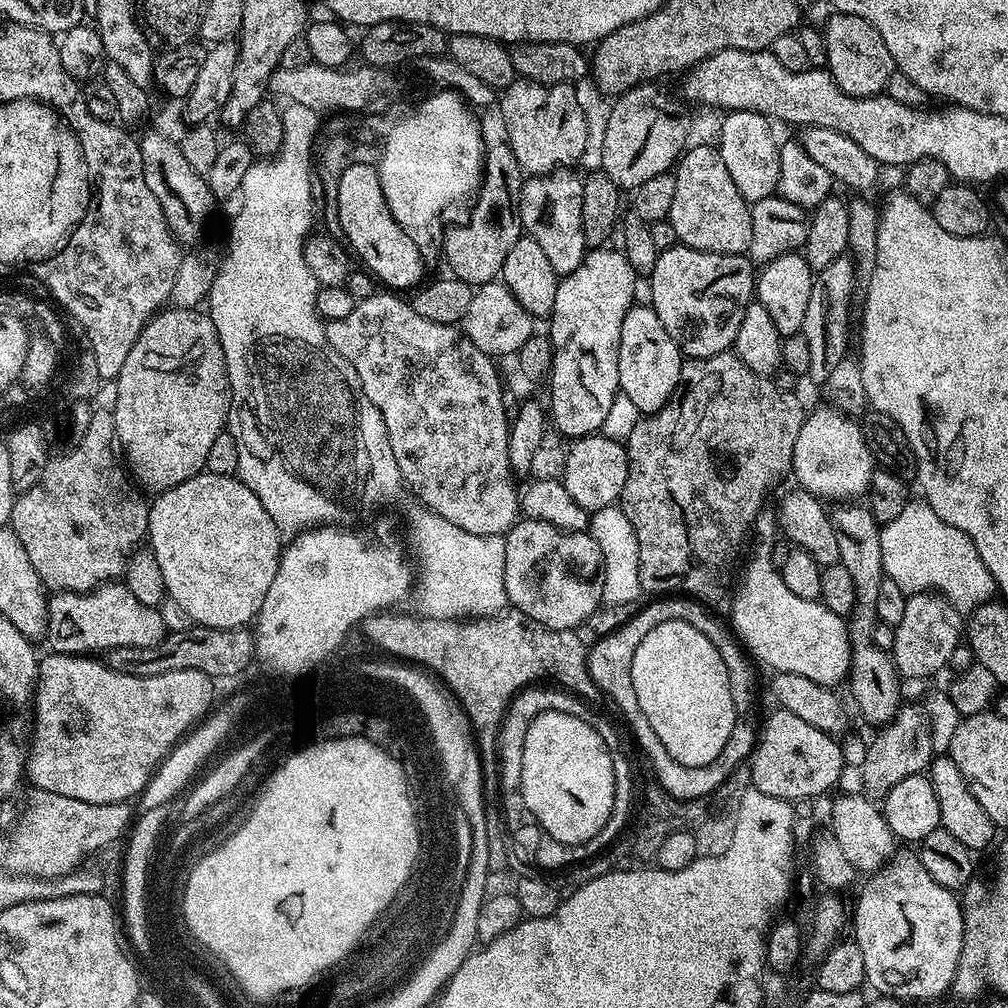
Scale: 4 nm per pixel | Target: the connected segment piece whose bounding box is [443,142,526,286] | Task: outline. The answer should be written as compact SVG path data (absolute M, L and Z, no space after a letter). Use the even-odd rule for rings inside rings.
M500 142L487 149L484 158L483 181L478 189L480 201L465 228L449 227L444 233L443 259L452 267L451 275L473 286L489 284L504 271L506 254L522 235L518 211L518 193L524 186L526 173L518 166L507 143Z

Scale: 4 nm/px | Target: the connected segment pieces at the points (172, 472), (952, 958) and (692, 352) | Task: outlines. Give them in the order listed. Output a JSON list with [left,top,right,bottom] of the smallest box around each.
[[111,307,232,494],[851,851,964,1005],[650,243,758,357]]

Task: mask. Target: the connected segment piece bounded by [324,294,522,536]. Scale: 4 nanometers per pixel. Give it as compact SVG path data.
M388 294L392 296L368 296L365 300L361 299L357 303L356 309L351 312L347 320L329 320L325 323L324 333L326 338L334 350L338 350L338 354L342 354L342 358L346 358L346 362L350 362L350 366L354 366L354 370L358 374L358 378L362 382L362 390L366 394L366 398L370 398L370 402L374 402L374 406L382 414L382 422L386 426L386 434L390 438L390 450L394 450L394 462L398 462L398 470L400 471L401 481L405 485L408 484L412 487L412 492L421 500L423 507L434 513L436 516L441 516L444 521L450 522L453 528L458 528L466 530L467 533L476 534L478 536L501 536L507 535L508 531L513 527L513 525L519 523L519 520L522 516L522 507L521 507L521 493L516 492L516 480L517 477L514 475L512 467L510 466L510 454L508 453L508 438L510 435L510 412L507 412L504 409L504 388L500 385L500 376L496 373L496 368L494 365L493 357L487 356L482 350L478 350L478 346L474 346L474 342L470 342L465 338L463 331L459 327L453 326L451 324L439 324L438 322L430 322L430 318L422 318L422 314L418 314L412 309L411 303L407 299L399 300L399 295Z

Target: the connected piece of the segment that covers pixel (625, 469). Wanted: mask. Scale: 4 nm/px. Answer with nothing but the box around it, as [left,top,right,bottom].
[562,434,629,514]

